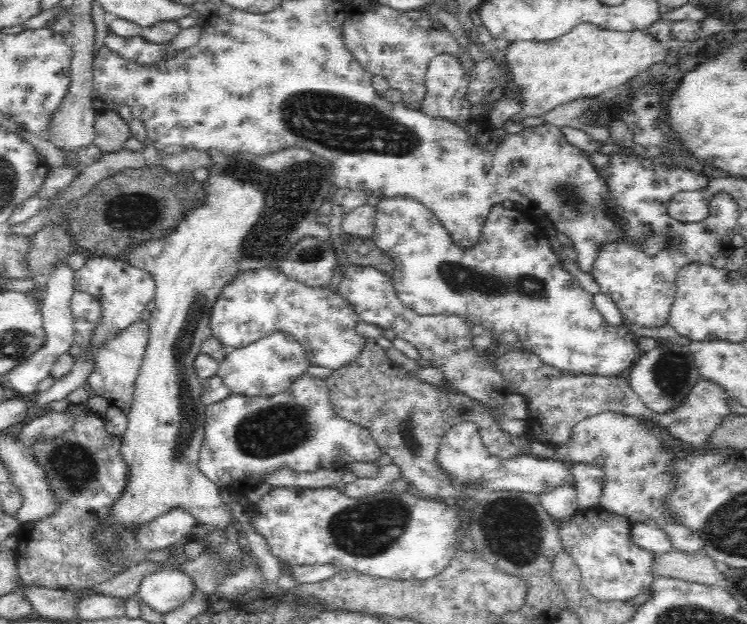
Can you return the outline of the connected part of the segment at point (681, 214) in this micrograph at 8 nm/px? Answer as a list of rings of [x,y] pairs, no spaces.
[[[710,182],[710,188],[702,192],[682,191],[675,194],[668,203],[668,214],[685,224],[702,222],[709,215],[709,200],[712,194],[720,192]]]

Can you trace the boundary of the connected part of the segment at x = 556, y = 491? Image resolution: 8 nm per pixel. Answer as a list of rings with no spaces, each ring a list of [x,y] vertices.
[[[562,483],[539,494],[539,501],[553,519],[565,519],[578,512],[579,504],[574,487]]]

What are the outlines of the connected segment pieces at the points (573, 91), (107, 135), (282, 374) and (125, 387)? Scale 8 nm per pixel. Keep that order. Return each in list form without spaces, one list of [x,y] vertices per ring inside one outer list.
[[[580,24],[554,40],[546,42],[518,41],[511,42],[503,54],[500,56],[504,69],[510,72],[513,84],[520,90],[520,107],[522,110],[512,116],[514,122],[528,116],[542,116],[544,112],[550,112],[558,106],[574,102],[574,100],[583,100],[602,96],[602,92],[613,92],[630,82],[634,76],[650,70],[654,64],[662,62],[668,52],[662,49],[658,40],[649,35],[647,31],[632,30],[632,32],[620,32],[610,30],[600,30],[593,24]]]
[[[102,112],[94,122],[96,136],[93,144],[104,153],[114,153],[125,148],[125,142],[131,136],[130,124],[116,112]]]
[[[281,332],[271,334],[250,346],[229,350],[228,356],[219,364],[217,375],[231,395],[272,396],[279,394],[310,365],[304,349],[293,336]]]
[[[140,318],[128,326],[124,332],[118,334],[116,338],[106,342],[104,348],[96,354],[96,366],[94,366],[92,374],[88,376],[88,382],[86,382],[88,390],[94,395],[104,397],[110,407],[128,409],[133,402],[135,378],[139,373],[147,340],[147,321],[142,321]]]

